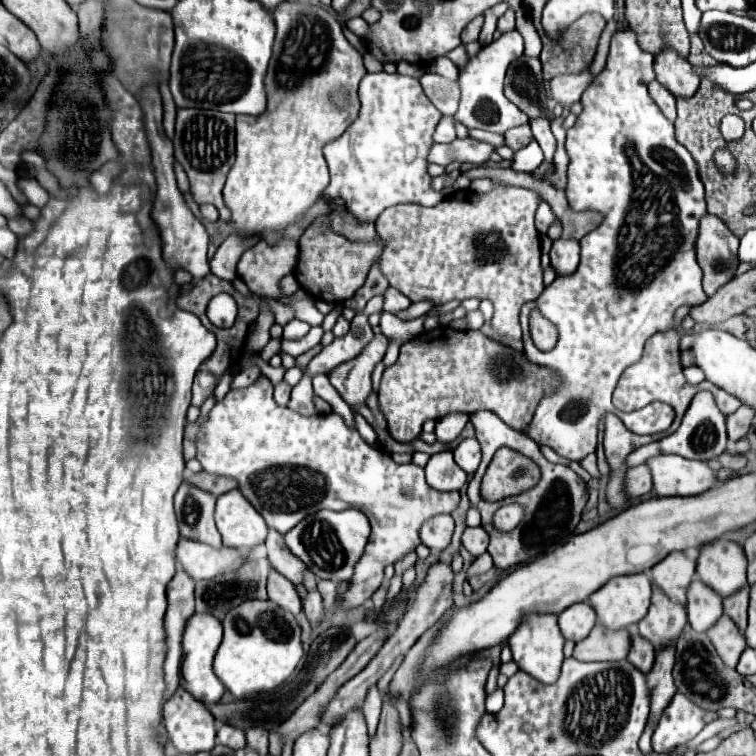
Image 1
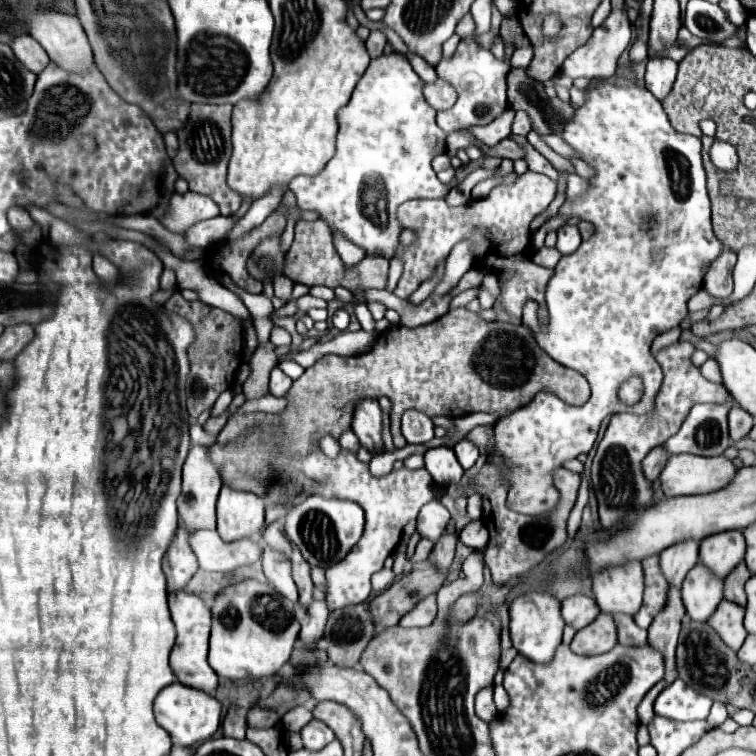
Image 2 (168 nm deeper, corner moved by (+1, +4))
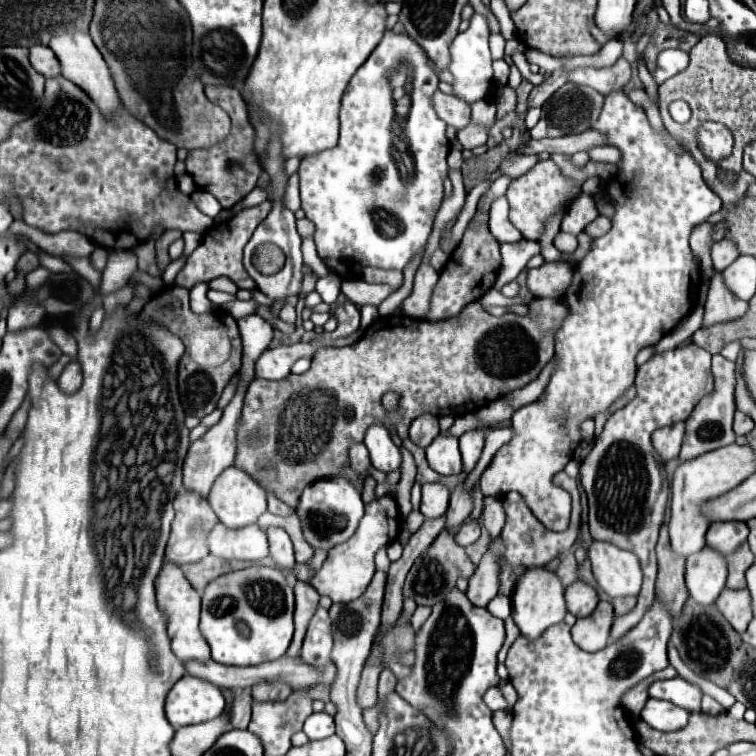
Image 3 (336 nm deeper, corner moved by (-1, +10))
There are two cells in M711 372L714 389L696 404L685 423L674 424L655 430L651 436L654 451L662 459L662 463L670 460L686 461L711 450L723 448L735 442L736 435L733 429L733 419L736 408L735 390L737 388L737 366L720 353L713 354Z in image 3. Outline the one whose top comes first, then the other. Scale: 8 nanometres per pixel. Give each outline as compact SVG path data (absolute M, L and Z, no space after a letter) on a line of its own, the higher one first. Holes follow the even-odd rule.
M720 353L712 355L710 364L714 389L696 404L690 417L685 420L685 432L678 461L686 461L708 451L728 446L734 443L737 437L733 429L733 419L737 411L735 390L737 388L736 370L738 367L735 361L722 357Z
M685 423L674 424L655 430L651 436L654 451L662 459L662 463L678 460L685 432Z

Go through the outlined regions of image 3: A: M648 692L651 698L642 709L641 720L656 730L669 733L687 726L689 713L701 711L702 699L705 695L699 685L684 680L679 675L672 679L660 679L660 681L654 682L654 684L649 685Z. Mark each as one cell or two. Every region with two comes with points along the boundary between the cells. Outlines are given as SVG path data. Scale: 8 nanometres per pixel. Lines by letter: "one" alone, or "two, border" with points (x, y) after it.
A: two, border (651, 698), (666, 700), (689, 712)

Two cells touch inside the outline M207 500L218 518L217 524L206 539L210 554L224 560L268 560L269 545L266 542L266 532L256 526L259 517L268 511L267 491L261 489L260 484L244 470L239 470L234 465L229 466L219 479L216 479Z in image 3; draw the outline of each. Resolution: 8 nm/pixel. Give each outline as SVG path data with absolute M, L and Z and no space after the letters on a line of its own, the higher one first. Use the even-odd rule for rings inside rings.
M229 466L216 479L212 491L207 499L208 503L216 513L216 517L221 524L230 529L244 528L249 524L257 523L259 517L268 511L267 509L267 491L261 489L260 484L244 472L233 466Z
M217 522L206 539L210 554L224 560L268 560L269 545L266 532L256 523L244 528L230 529Z

